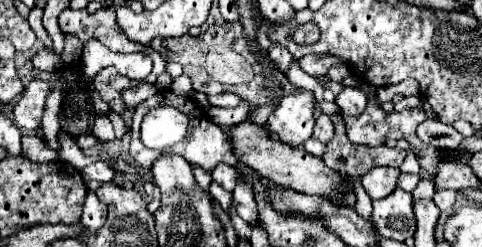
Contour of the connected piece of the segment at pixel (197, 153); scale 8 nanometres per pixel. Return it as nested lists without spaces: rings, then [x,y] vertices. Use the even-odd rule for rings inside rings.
[[[160,90],[156,96],[148,98],[144,104],[140,104],[140,106],[134,110],[134,116],[132,116],[130,156],[136,160],[138,166],[142,166],[142,168],[152,168],[152,164],[154,164],[156,158],[158,158],[158,154],[154,156],[154,150],[148,150],[144,144],[140,144],[140,122],[142,122],[142,118],[144,118],[152,108],[156,108],[158,104],[160,104],[160,106],[174,106],[174,108],[178,108],[180,112],[184,112],[186,116],[190,116],[186,138],[184,138],[182,142],[178,142],[176,146],[172,146],[172,148],[170,148],[170,154],[178,154],[178,156],[186,158],[188,164],[198,166],[198,168],[202,168],[202,170],[206,170],[206,172],[212,172],[212,168],[216,168],[216,164],[220,164],[220,162],[230,164],[230,166],[236,166],[238,160],[236,160],[236,156],[234,156],[234,152],[232,152],[232,146],[230,146],[230,142],[228,142],[226,132],[224,132],[220,126],[216,126],[212,120],[208,120],[208,118],[204,116],[204,112],[198,108],[198,104],[196,104],[194,98],[190,98],[190,96],[178,96],[178,94],[174,94],[172,90]]]

